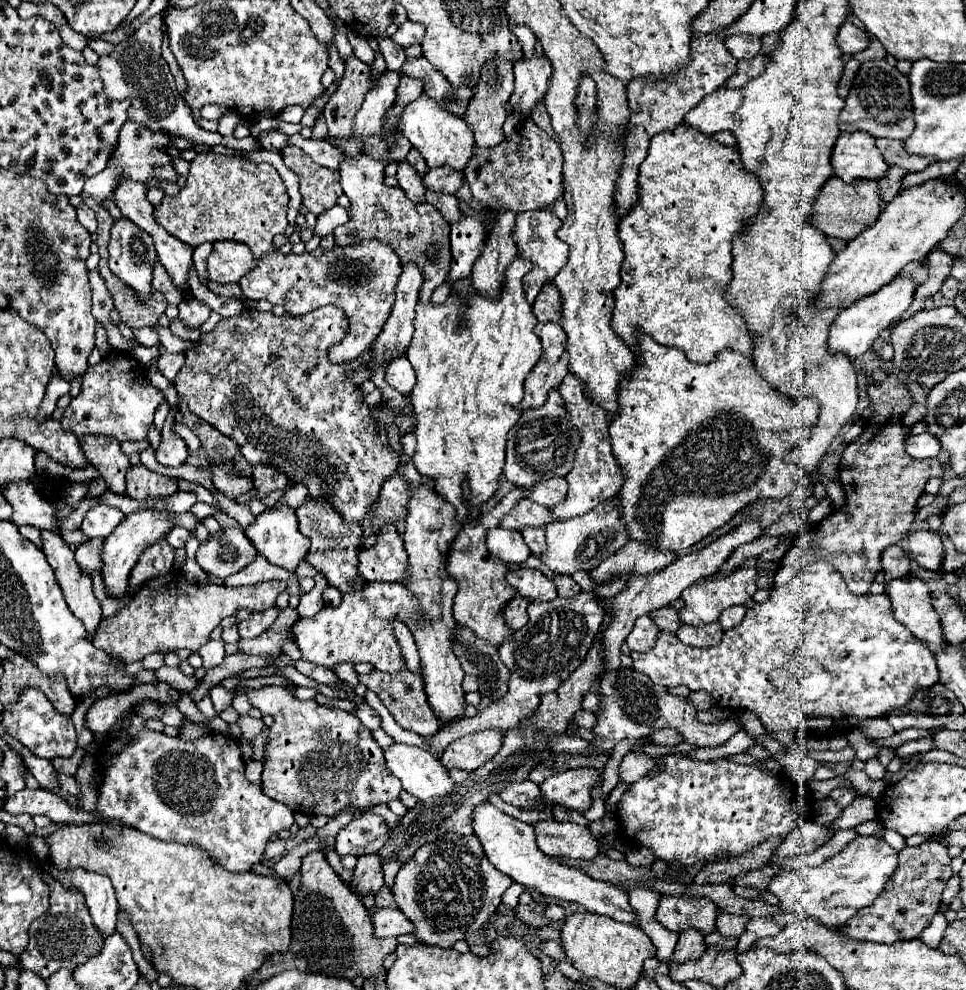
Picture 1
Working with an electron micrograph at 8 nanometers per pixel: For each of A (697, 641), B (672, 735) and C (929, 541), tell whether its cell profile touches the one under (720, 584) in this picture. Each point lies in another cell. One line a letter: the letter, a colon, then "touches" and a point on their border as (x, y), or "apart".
A: touches (698, 627)
B: apart
C: apart

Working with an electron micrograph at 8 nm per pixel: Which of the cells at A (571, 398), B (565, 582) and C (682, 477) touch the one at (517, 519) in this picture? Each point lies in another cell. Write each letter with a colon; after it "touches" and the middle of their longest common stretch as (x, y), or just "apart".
A: touches (550, 515)
B: apart
C: apart

